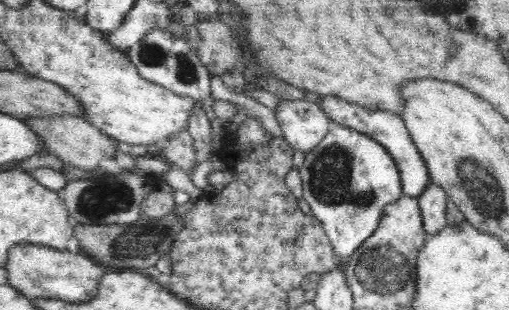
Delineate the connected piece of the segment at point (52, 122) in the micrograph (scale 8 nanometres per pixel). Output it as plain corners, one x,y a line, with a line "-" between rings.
51,115
50,117
29,117
25,121
43,141
51,155
55,155
83,172
97,172
98,164
104,159
114,159
117,150
112,137
103,134
89,121
73,115

